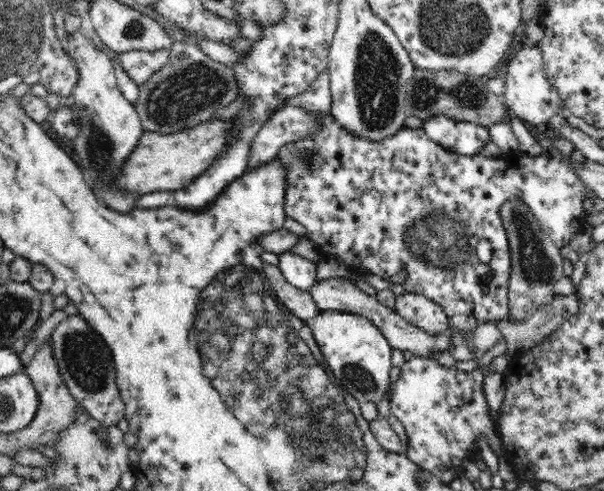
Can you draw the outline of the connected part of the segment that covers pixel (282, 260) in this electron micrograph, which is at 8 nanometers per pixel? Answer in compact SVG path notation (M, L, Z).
M292 251L277 255L277 258L277 267L292 286L308 291L316 283L317 263L312 263Z

